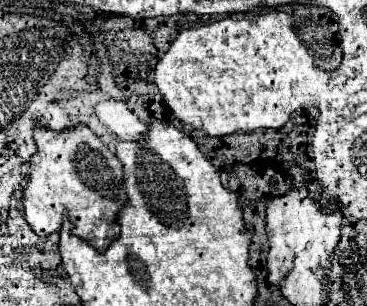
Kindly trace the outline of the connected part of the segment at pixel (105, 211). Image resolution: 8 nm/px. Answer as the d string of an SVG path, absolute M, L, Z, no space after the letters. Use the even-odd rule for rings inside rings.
M34 125L32 135L38 151L30 159L30 171L22 189L22 205L28 225L32 225L40 237L48 237L52 231L60 229L62 213L68 209L74 223L72 233L96 245L96 249L106 249L106 245L110 245L108 241L116 239L120 233L116 211L126 201L120 161L86 125L76 125L64 131Z

